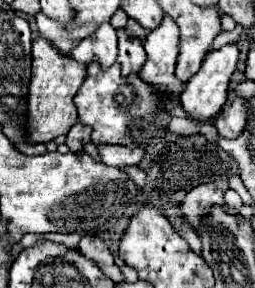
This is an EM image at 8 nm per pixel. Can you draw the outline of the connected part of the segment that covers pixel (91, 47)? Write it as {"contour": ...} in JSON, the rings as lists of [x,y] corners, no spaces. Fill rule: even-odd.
{"contour":[[[103,23],[93,35],[81,39],[73,51],[71,57],[81,63],[97,61],[103,67],[111,67],[117,61],[117,35],[115,27],[111,23]]]}

